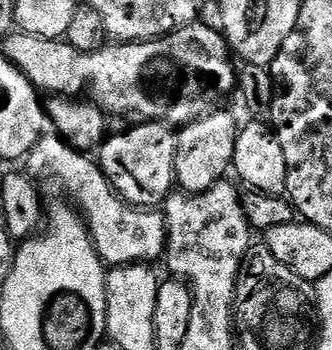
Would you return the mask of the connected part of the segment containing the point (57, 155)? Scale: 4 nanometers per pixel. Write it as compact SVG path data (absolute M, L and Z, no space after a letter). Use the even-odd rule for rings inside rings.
M59 135L41 136L32 148L32 153L23 161L22 168L37 185L45 189L61 188L69 196L65 197L74 202L80 215L84 217L94 250L105 265L112 268L124 268L128 264L152 266L168 249L168 231L163 211L133 208L131 204L125 203L104 177L99 163L91 155L73 148L67 140L60 139Z

